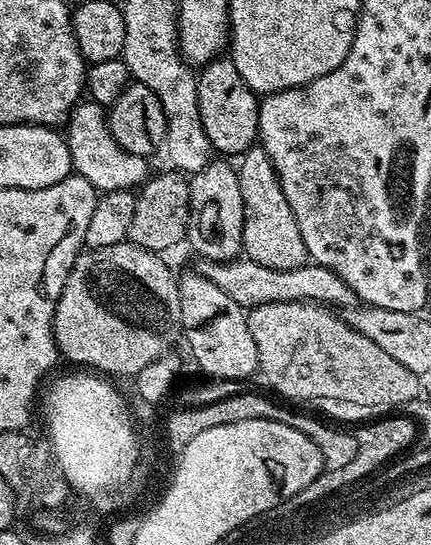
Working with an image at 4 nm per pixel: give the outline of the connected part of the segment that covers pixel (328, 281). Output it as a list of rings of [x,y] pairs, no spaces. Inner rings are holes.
[[[238,257],[229,262],[201,259],[198,264],[195,267],[198,275],[207,277],[209,281],[215,281],[215,285],[219,285],[219,289],[223,289],[223,293],[227,293],[231,301],[235,301],[246,309],[267,303],[298,303],[300,301],[334,305],[336,308],[344,309],[358,302],[357,294],[351,289],[351,285],[347,285],[347,281],[343,281],[343,277],[331,273],[331,269],[312,261],[295,269],[271,269],[267,265],[259,265],[244,257]]]

